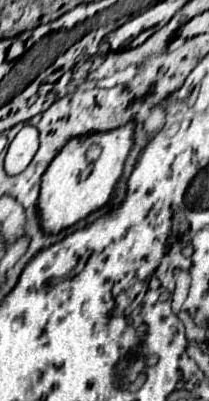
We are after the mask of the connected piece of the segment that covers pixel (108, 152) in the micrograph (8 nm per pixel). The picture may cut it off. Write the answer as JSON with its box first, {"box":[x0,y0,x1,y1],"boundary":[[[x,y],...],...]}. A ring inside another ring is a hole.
{"box":[36,121,136,235],"boundary":[[[130,121],[110,131],[92,131],[88,135],[70,137],[64,143],[64,147],[48,163],[40,181],[40,195],[38,195],[36,211],[40,213],[40,229],[46,235],[58,235],[60,231],[76,225],[78,221],[86,219],[90,213],[110,203],[116,183],[124,171],[124,161],[134,145],[134,131],[136,131],[136,123]],[[92,143],[100,145],[102,151],[96,161],[86,163],[84,153],[88,145]]]}

